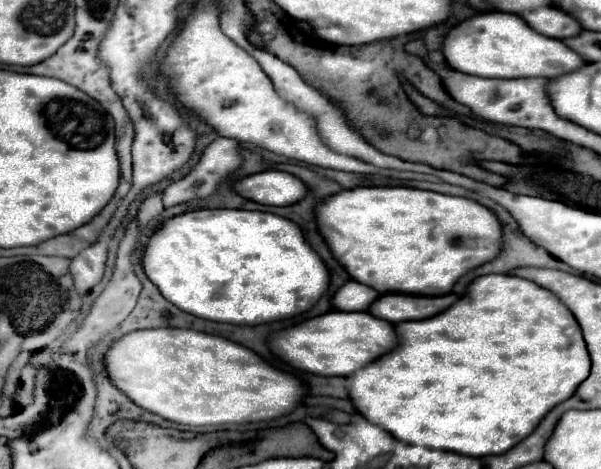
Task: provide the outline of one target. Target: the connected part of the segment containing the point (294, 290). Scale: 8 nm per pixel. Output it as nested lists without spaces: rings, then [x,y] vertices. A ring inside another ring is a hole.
[[[200,209],[168,219],[146,245],[144,271],[178,309],[230,325],[292,319],[312,309],[330,283],[324,261],[296,223],[240,209]]]

